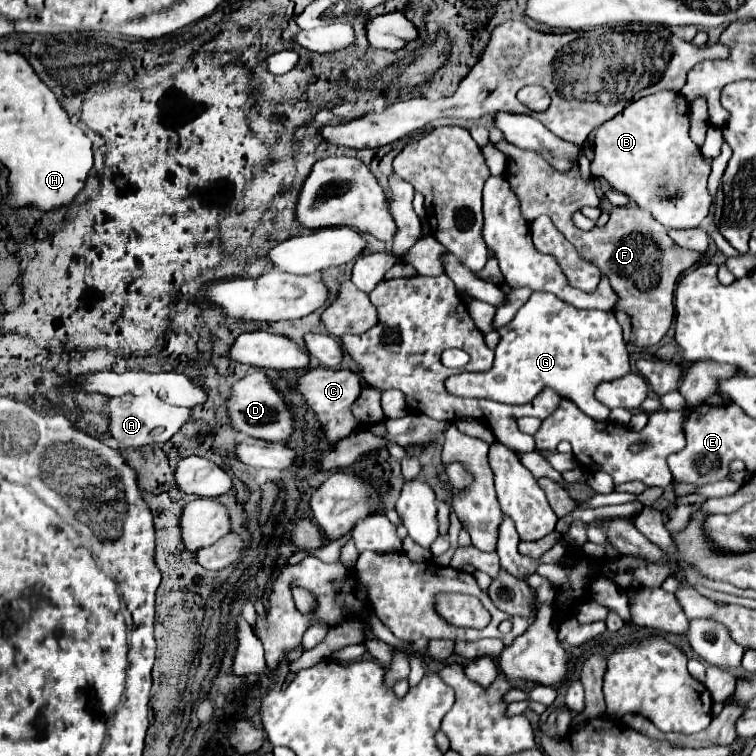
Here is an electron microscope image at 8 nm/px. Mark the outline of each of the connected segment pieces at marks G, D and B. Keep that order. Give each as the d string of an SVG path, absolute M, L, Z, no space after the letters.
M533 293L529 301L521 307L521 311L513 317L513 321L499 329L499 335L501 341L495 349L495 361L489 371L464 371L451 375L445 381L445 387L453 395L481 397L481 399L493 399L509 405L523 405L533 401L535 395L539 395L545 387L551 387L561 397L571 399L591 419L599 419L599 421L609 419L609 409L593 397L593 391L601 381L613 381L629 373L629 353L623 343L623 333L613 311L579 311L551 293Z
M251 369L247 373L247 377L237 381L231 389L231 397L227 399L225 407L227 407L227 419L233 427L233 431L245 433L249 437L257 437L257 439L265 439L265 441L283 441L295 429L287 405L283 403L281 395L271 385L271 381L263 369Z
M663 89L631 103L619 115L605 121L601 129L597 129L593 155L591 175L603 177L615 191L627 195L637 207L647 209L667 229L693 229L709 215L711 193L707 189L707 177L711 173L711 159L707 159L689 137L689 103L683 97L681 113L681 93Z

